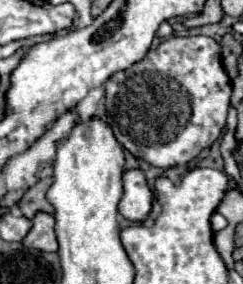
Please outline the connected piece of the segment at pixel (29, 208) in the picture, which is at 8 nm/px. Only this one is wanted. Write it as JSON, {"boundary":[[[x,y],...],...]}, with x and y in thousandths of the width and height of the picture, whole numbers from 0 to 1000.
{"boundary":[[[181,623],[165,630],[140,658],[123,658],[99,694],[74,708],[74,729],[91,743],[99,764],[132,771],[156,743],[189,743],[189,750],[222,750],[222,729],[198,715],[189,701],[189,673],[206,665],[206,651],[222,644],[214,623]]]}

